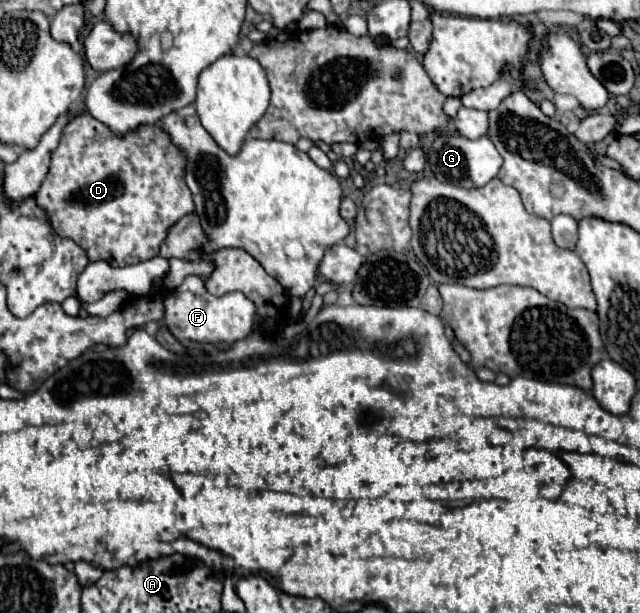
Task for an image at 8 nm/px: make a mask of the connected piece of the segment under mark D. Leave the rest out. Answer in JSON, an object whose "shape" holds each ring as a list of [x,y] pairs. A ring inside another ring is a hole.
{"shape":[[[89,113],[71,119],[65,127],[59,147],[51,155],[49,173],[35,197],[61,237],[69,237],[83,247],[89,261],[107,261],[113,267],[135,265],[159,255],[167,231],[195,209],[185,185],[185,153],[171,143],[165,131],[157,125],[143,125],[119,137]]]}

